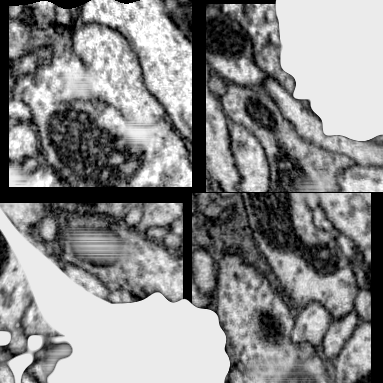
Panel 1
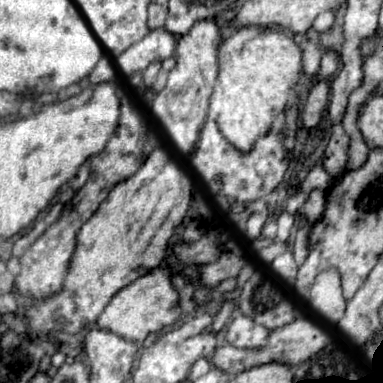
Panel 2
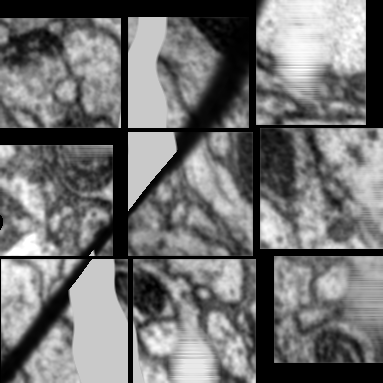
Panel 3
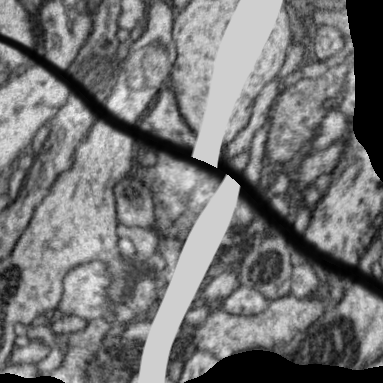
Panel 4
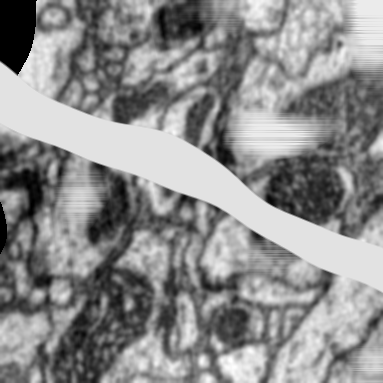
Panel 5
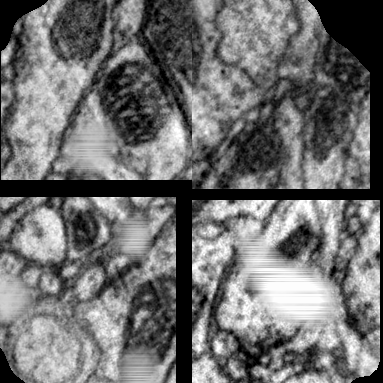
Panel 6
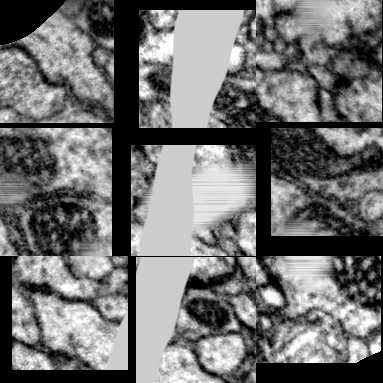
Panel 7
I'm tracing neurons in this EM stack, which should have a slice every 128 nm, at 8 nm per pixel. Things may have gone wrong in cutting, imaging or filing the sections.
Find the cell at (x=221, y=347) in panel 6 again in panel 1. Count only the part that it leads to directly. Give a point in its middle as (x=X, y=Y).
(x=313, y=324)

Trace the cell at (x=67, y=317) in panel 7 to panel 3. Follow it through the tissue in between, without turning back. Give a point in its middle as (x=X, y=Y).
(x=55, y=364)

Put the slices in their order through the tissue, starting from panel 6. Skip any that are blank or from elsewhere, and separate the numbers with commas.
6, 5, 7, 1, 3, 2, 4

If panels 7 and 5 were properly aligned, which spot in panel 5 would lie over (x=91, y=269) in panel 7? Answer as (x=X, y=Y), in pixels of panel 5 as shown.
(x=301, y=282)

